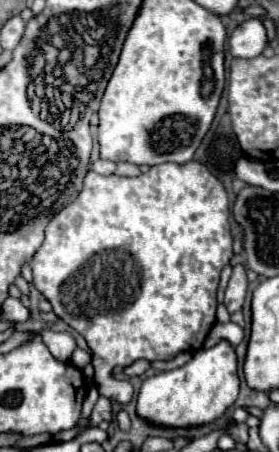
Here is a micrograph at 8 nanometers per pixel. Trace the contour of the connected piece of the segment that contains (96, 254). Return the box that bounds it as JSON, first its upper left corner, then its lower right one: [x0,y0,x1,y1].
[31,161,233,405]

